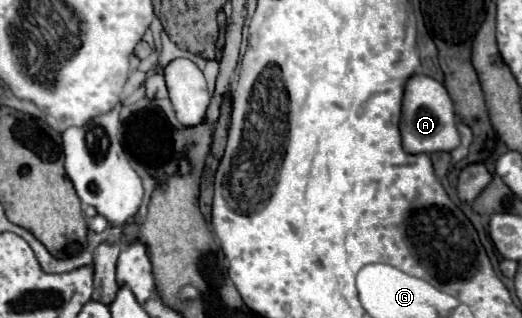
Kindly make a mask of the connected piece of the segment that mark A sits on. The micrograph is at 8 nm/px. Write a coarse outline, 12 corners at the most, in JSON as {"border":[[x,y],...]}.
{"border":[[441,82],[405,84],[403,148],[409,154],[459,146],[453,102]]}

